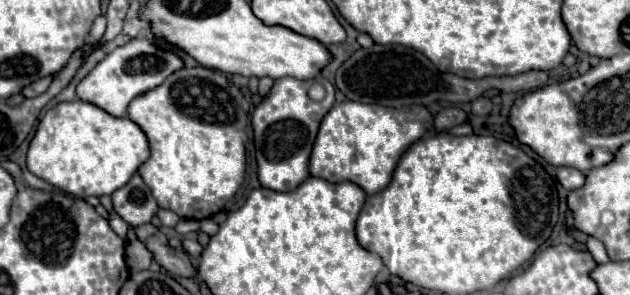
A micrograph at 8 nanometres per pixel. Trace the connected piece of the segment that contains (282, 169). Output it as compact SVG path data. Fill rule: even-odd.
M321 75L315 79L295 79L283 77L277 79L271 93L255 107L253 129L255 129L255 159L259 167L259 183L273 191L293 191L309 177L309 153L319 129L321 119L331 109L335 101L335 87L325 81ZM313 83L325 85L325 99L313 101L307 91Z

